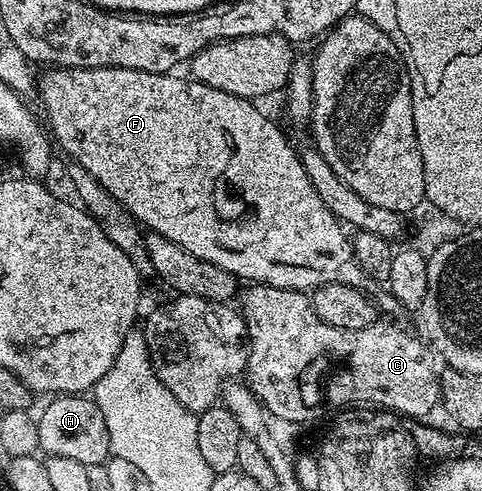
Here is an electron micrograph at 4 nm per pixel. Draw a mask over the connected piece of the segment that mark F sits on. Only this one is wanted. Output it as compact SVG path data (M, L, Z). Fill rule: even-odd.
M51 67L46 70L47 73L43 78L38 78L37 81L37 97L43 100L43 109L47 112L47 121L51 124L49 126L50 136L53 138L54 144L59 145L68 153L67 157L72 161L76 161L85 170L89 171L93 178L97 179L97 183L101 185L117 201L117 203L124 206L127 212L135 219L136 222L144 230L156 233L157 235L165 235L165 239L169 239L177 247L181 247L185 251L189 251L189 255L197 255L197 259L202 261L208 261L209 263L217 263L217 267L225 267L225 271L229 271L237 279L244 277L244 282L258 283L261 285L272 285L273 287L281 287L282 289L298 289L300 291L310 291L316 289L319 285L327 285L331 281L339 281L342 285L348 285L354 289L362 289L364 293L371 295L374 294L374 289L377 289L377 282L372 278L367 277L365 271L358 266L358 263L354 259L354 251L352 249L352 242L349 240L348 234L345 235L344 226L341 222L332 215L329 211L329 207L325 207L325 203L321 203L321 195L317 195L317 191L313 191L313 183L309 183L309 175L305 175L305 167L303 166L303 158L297 152L293 146L287 142L287 137L258 109L254 100L246 97L238 97L233 95L229 91L217 91L217 87L209 87L205 83L196 81L194 79L188 79L186 76L175 77L179 75L172 75L171 73L150 73L149 71L137 71L136 69L61 69L58 67Z

